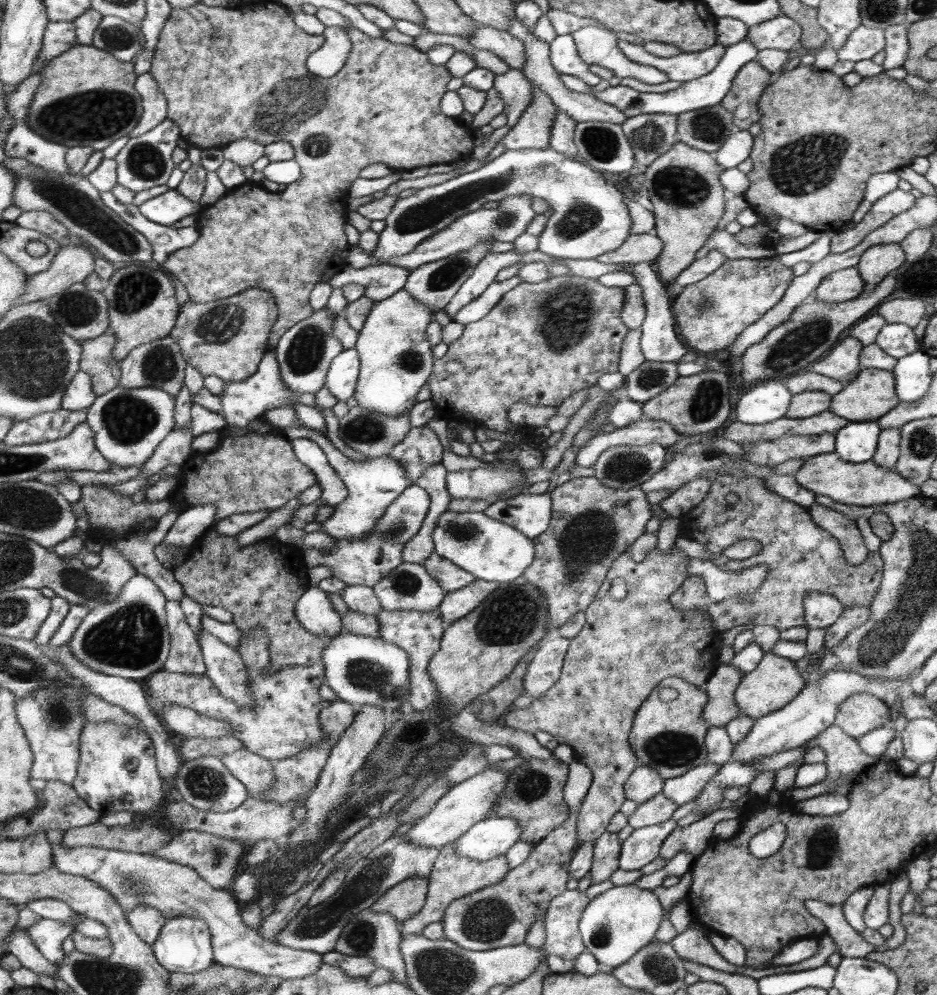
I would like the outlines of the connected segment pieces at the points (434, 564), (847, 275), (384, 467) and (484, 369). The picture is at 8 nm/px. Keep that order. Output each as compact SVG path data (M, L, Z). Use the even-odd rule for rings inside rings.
M432 551L430 556L426 557L423 567L446 592L466 587L476 579L452 561L438 555L436 551Z
M846 268L828 274L816 288L817 299L821 302L844 302L858 297L865 290L864 279L858 268Z
M284 428L280 433L289 440L293 438L310 439L326 453L330 465L334 467L338 477L346 485L346 498L334 505L334 512L324 522L320 523L320 531L336 540L357 540L363 538L374 529L376 521L384 515L388 506L412 483L406 478L406 468L390 456L380 458L366 458L365 460L352 460L340 452L326 434L310 428Z
M574 275L554 276L542 283L522 282L506 292L487 316L464 325L460 338L448 345L442 358L434 360L427 386L436 415L458 423L482 424L495 431L512 431L518 429L508 422L508 409L514 402L526 400L532 405L557 408L574 392L596 385L604 373L619 368L622 342L629 330L620 319L624 296L622 287L606 287L597 280ZM506 307L515 310L504 313Z

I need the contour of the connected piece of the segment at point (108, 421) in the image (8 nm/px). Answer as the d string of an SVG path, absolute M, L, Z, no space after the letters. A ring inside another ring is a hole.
M118 386L97 397L86 409L86 424L94 432L98 452L113 465L142 466L162 439L174 428L175 398L155 387L126 389Z

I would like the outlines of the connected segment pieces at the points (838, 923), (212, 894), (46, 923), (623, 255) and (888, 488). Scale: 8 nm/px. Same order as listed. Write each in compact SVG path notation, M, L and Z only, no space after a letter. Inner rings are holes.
M810 899L806 901L806 910L824 923L825 934L834 940L841 958L864 958L875 950L876 946L868 943L849 925L842 905L831 905Z
M62 842L52 844L52 857L54 857L54 868L65 874L82 876L98 886L107 890L116 902L122 906L122 910L128 912L134 910L134 906L150 906L160 910L161 914L168 918L176 916L188 916L198 918L208 926L211 934L211 944L215 963L224 966L238 967L264 976L278 976L282 979L304 978L314 974L322 964L322 954L310 950L293 949L276 942L272 942L260 934L256 928L248 927L240 914L238 899L228 889L217 889L205 882L194 868L184 866L182 863L172 862L170 859L150 855L150 853L130 853L122 850L106 850L94 846L76 846L68 848Z
M41 919L26 929L32 944L46 960L54 964L60 963L66 957L62 950L62 941L72 932L74 922L58 922L50 919Z
M630 233L620 247L606 254L600 254L595 260L614 265L648 262L654 266L660 251L662 251L662 242L657 235Z
M835 452L806 458L794 477L801 487L817 495L826 495L836 502L856 506L894 504L921 494L920 487L902 477L895 467L878 466L872 459L858 464L846 462Z

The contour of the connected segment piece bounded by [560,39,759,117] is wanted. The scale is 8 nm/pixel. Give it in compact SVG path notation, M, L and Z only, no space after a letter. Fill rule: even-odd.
M744 39L731 47L725 49L724 55L720 58L718 65L712 69L708 74L683 82L678 88L665 92L664 94L647 93L634 90L633 88L616 85L609 86L607 89L600 92L592 92L592 88L582 81L582 79L572 76L564 75L560 73L560 79L562 83L568 87L568 89L576 93L590 93L594 97L616 106L624 116L638 116L638 114L682 114L683 112L690 112L691 110L698 110L700 108L706 108L708 106L714 106L721 104L722 99L726 96L736 73L744 64L755 61L759 50L754 48L750 39Z

